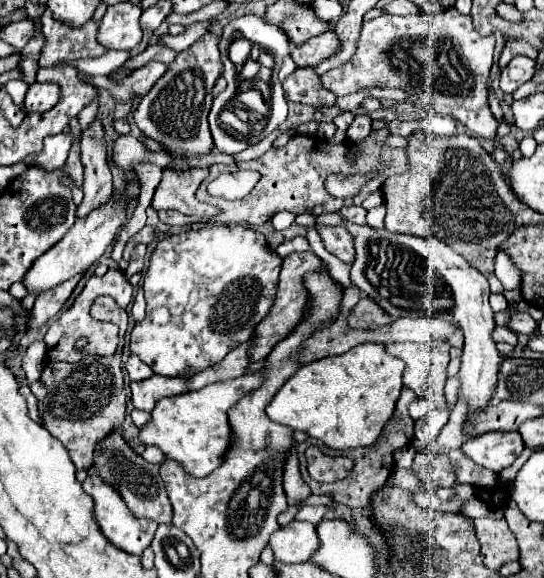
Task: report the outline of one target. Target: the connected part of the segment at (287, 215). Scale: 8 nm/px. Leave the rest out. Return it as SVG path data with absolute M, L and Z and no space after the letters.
M279 212L271 219L271 224L277 231L289 228L295 221L296 216L290 212Z

